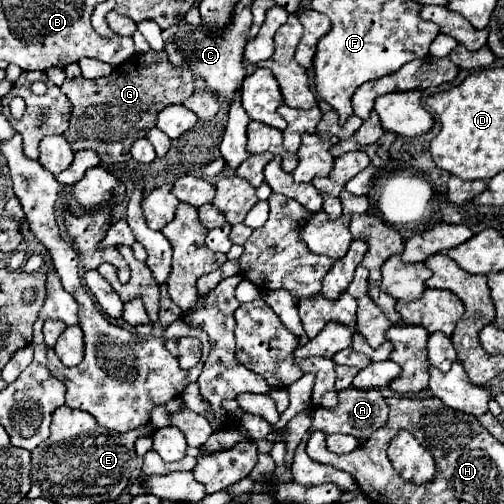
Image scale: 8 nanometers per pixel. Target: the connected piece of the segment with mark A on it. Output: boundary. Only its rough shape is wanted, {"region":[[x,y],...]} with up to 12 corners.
{"region":[[378,388],[338,392],[338,406],[316,408],[308,434],[368,438],[384,428]]}

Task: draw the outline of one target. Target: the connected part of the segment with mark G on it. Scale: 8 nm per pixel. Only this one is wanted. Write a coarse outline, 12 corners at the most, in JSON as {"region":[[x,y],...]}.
{"region":[[148,50],[106,78],[66,78],[64,132],[102,166],[132,158],[194,74]]}

